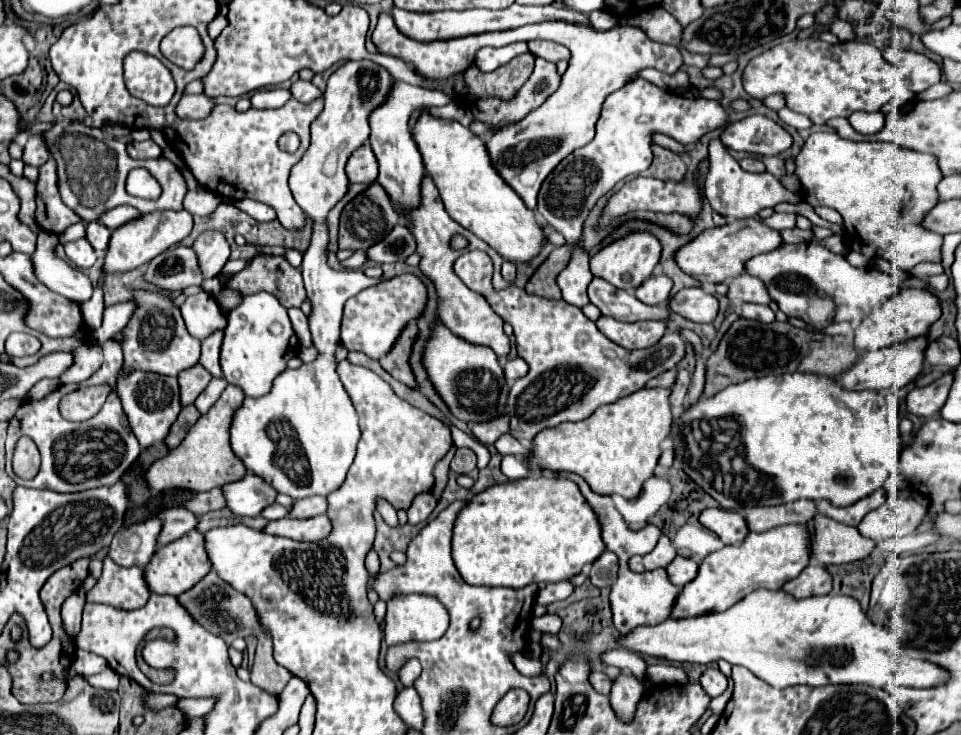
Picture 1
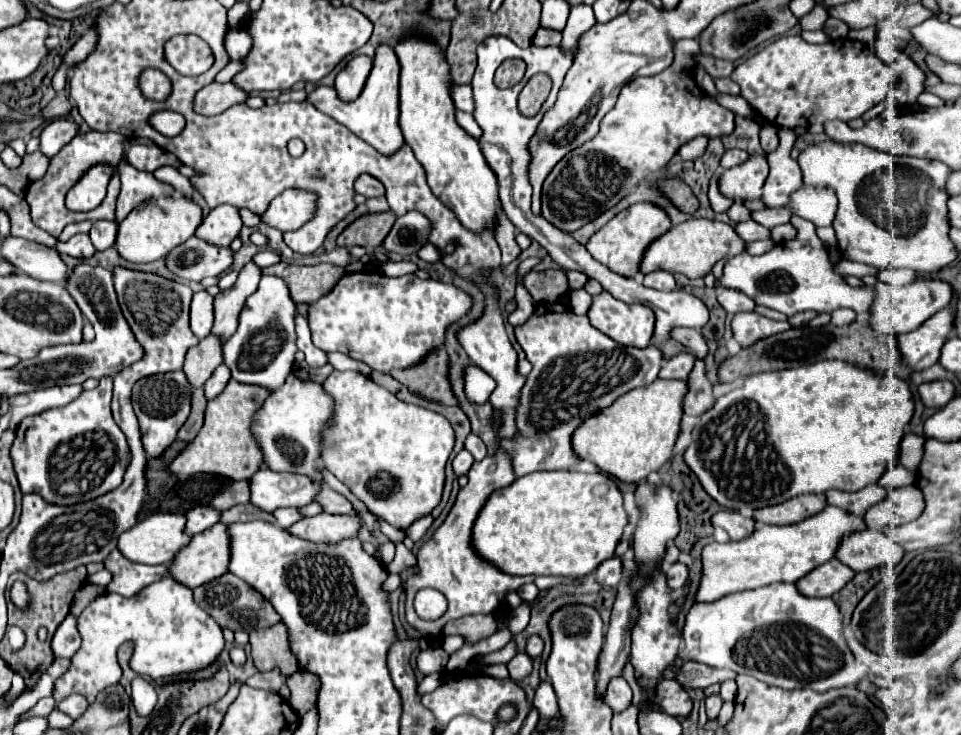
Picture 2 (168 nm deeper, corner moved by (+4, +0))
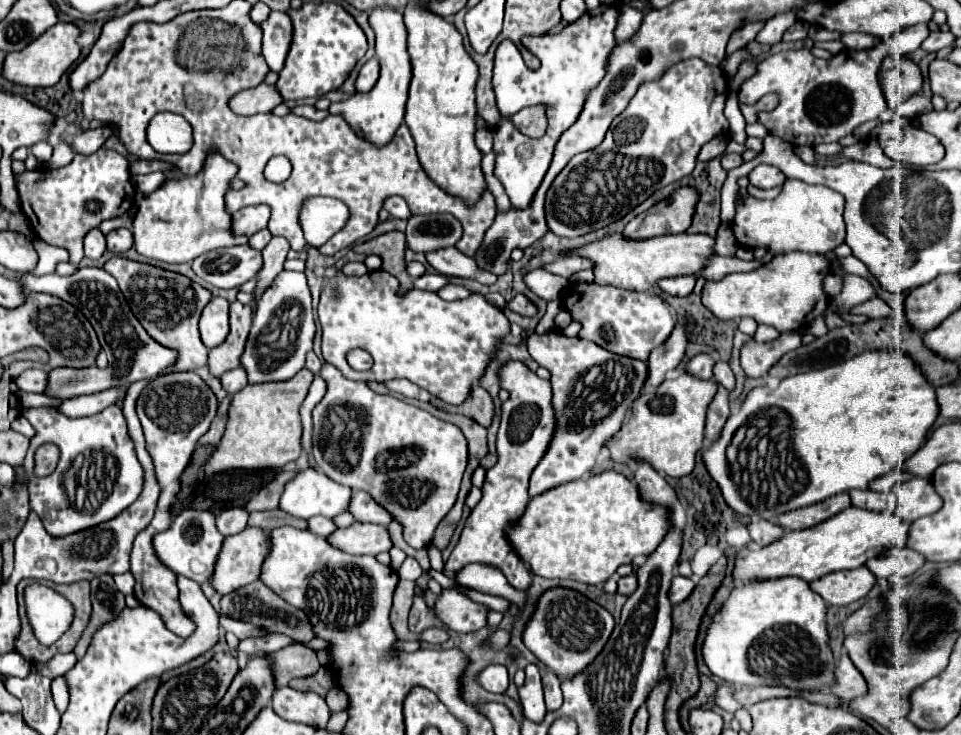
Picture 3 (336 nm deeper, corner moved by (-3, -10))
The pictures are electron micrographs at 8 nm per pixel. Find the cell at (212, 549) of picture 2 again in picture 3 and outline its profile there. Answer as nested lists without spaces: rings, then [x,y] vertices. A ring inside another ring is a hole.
[[[245,527],[241,533],[225,537],[217,555],[209,585],[225,595],[251,581],[257,581],[259,567],[267,555],[267,533],[257,527]]]

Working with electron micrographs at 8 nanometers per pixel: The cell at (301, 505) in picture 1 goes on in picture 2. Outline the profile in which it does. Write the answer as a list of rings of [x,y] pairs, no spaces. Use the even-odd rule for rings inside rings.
[[[328,485],[322,487],[322,491],[318,493],[316,501],[324,507],[326,513],[352,513],[354,511],[352,503],[344,495],[340,495],[338,491],[330,489]]]

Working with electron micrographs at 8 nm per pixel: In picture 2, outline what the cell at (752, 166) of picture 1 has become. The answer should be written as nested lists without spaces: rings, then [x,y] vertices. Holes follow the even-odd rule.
[[[728,149],[724,155],[722,155],[722,161],[720,161],[720,167],[722,169],[730,169],[730,167],[736,167],[740,163],[744,163],[748,159],[748,153],[742,151],[742,149]]]

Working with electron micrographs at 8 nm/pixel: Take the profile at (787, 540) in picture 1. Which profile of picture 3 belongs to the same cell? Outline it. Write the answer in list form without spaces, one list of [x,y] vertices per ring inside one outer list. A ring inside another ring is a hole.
[[[847,507],[839,515],[803,531],[785,531],[771,545],[749,549],[743,547],[735,555],[733,581],[737,585],[753,581],[773,581],[781,577],[799,577],[807,583],[821,579],[827,573],[857,569],[865,565],[867,559],[877,557],[889,547],[905,547],[909,525],[903,523],[897,515],[865,511],[859,507]]]

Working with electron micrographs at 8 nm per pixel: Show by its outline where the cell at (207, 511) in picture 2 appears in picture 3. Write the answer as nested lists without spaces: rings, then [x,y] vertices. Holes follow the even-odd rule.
[[[227,509],[215,517],[215,525],[221,535],[235,535],[247,527],[247,511]]]

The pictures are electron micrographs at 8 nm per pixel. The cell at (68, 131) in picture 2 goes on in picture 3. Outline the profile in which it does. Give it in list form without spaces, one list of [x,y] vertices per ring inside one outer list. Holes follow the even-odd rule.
[[[103,127],[103,129],[87,129],[87,131],[83,131],[81,135],[77,135],[71,141],[71,147],[73,147],[75,153],[91,155],[105,143],[105,139],[109,135],[111,135],[111,129],[107,129],[107,127]]]

